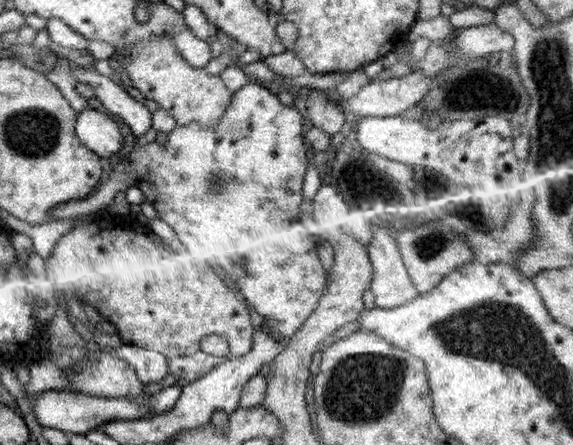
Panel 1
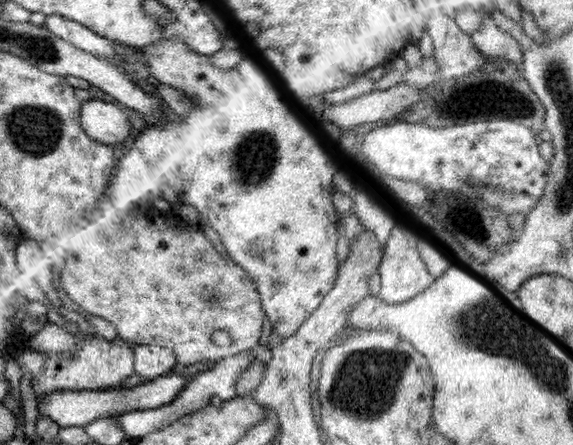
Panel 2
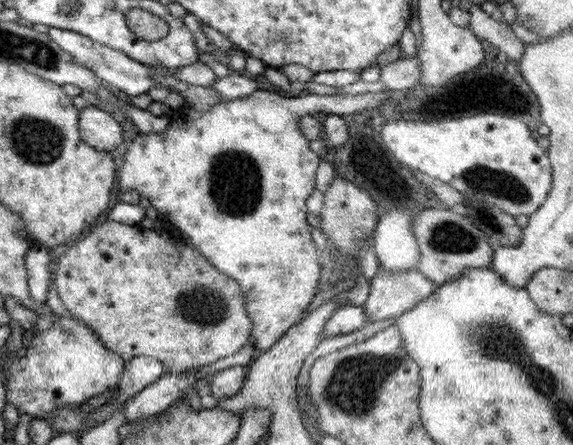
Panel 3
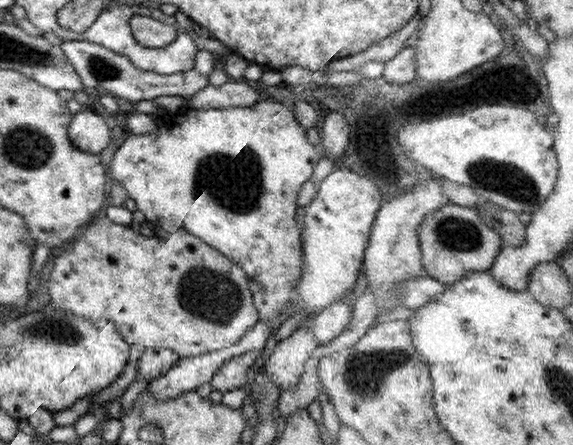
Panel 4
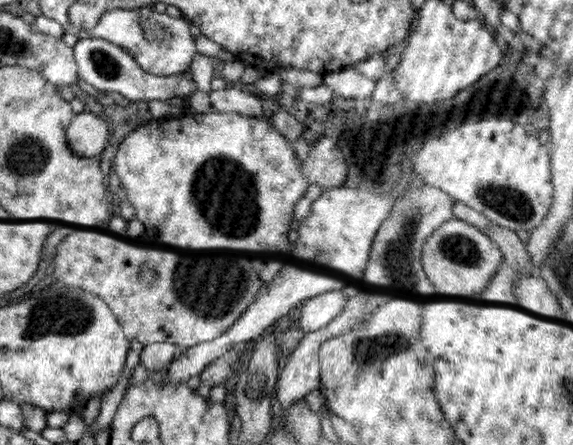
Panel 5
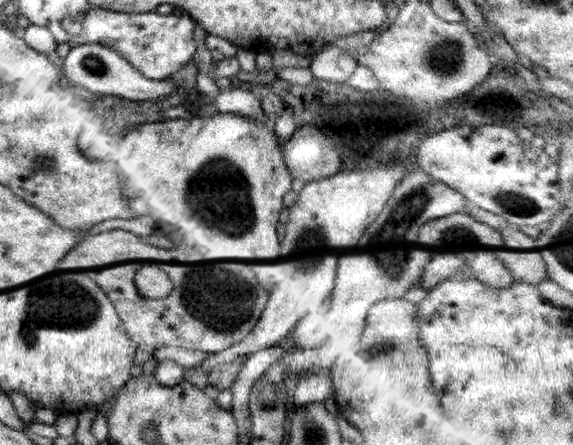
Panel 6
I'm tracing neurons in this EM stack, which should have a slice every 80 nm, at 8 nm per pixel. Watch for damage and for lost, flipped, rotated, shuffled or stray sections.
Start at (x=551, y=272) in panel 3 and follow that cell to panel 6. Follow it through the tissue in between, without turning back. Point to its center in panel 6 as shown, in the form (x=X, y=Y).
(x=525, y=264)

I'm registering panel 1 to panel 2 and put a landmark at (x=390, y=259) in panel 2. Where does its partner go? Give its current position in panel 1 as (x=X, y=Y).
(x=378, y=272)

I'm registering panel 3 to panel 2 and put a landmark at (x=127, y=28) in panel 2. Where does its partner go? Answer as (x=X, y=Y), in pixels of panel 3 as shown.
(x=118, y=38)

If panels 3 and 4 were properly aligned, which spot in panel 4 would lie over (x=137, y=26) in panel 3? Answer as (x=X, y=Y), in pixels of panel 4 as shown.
(x=140, y=34)

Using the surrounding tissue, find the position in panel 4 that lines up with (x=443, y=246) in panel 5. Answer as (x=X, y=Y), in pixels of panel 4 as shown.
(x=446, y=229)

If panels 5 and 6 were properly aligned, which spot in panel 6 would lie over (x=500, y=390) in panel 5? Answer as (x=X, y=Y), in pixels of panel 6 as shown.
(x=491, y=380)

